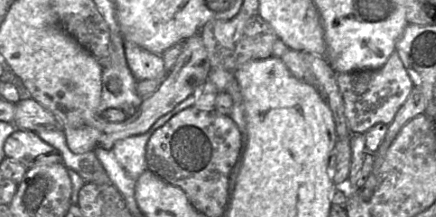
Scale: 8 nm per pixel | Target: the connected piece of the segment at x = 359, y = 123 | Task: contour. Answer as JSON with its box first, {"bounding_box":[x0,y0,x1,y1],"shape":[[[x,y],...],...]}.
{"bounding_box":[336,51,414,134],"shape":[[[395,51],[380,69],[336,73],[336,80],[343,98],[348,127],[352,134],[364,134],[378,123],[388,126],[414,87]]]}

